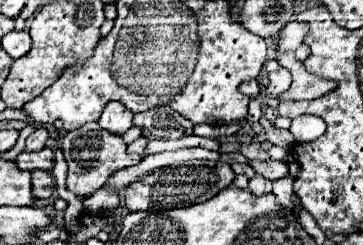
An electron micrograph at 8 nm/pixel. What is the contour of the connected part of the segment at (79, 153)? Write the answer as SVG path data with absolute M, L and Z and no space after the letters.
M87 126L79 128L79 130L73 130L69 132L65 138L63 138L63 154L65 154L65 160L69 164L69 174L67 174L67 190L71 190L75 196L79 198L87 198L91 196L95 190L99 190L107 178L123 168L129 168L129 166L135 166L137 162L141 162L145 156L149 154L155 154L155 152L161 152L165 150L167 144L161 144L159 140L155 142L149 142L149 148L143 152L143 154L127 154L127 144L123 142L121 136L115 136L115 134L109 134L101 128L93 128L93 130L87 130Z

